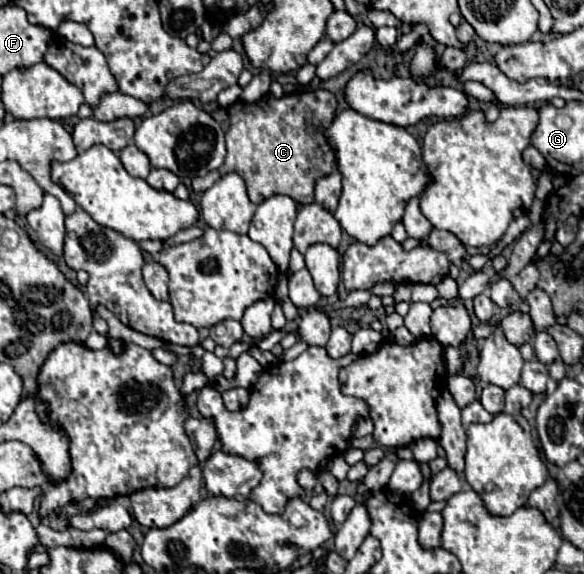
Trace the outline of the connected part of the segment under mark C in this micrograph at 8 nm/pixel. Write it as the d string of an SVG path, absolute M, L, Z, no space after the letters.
M323 89L291 93L279 99L267 93L255 103L237 101L231 107L219 107L213 111L213 117L221 121L227 137L225 169L245 179L253 203L261 203L273 195L287 195L297 205L313 203L315 179L329 175L335 167L335 151L327 139L335 107L333 93Z

